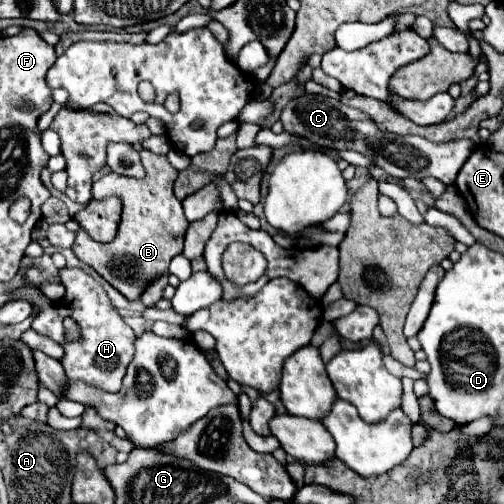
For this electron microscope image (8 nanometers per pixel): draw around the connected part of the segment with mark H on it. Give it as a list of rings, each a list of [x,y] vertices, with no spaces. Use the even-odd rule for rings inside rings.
[[[61,268],[59,270],[61,284],[65,286],[65,296],[59,302],[49,300],[39,288],[35,286],[23,286],[17,290],[11,290],[11,298],[27,300],[37,312],[33,314],[31,328],[43,336],[49,336],[57,344],[63,346],[65,356],[61,360],[65,374],[69,380],[81,380],[89,386],[101,388],[105,392],[117,392],[121,388],[125,370],[135,354],[135,332],[131,326],[125,324],[125,320],[119,316],[115,306],[111,304],[107,292],[99,282],[95,282],[89,274],[85,274],[79,268]],[[71,316],[81,326],[81,340],[67,342],[65,340],[65,328],[63,318]]]

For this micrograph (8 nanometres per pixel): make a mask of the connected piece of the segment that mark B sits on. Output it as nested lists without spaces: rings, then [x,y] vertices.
[[[141,150],[141,160],[147,170],[147,176],[143,180],[111,172],[93,184],[95,198],[117,196],[123,202],[121,222],[115,240],[103,244],[93,240],[85,230],[77,230],[77,238],[73,244],[75,256],[81,262],[89,264],[129,300],[141,300],[143,292],[155,278],[169,274],[169,262],[173,256],[183,252],[183,236],[189,226],[183,214],[181,200],[173,196],[173,182],[177,178],[177,170],[169,164],[167,156]]]

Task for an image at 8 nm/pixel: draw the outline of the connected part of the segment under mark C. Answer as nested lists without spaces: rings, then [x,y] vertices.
[[[303,94],[297,96],[293,102],[285,106],[281,112],[281,122],[285,132],[303,136],[323,148],[333,150],[355,150],[363,156],[369,156],[375,166],[383,168],[389,176],[395,178],[417,178],[423,180],[427,176],[433,176],[441,180],[443,184],[453,184],[459,168],[473,152],[473,140],[455,140],[445,144],[433,144],[421,136],[397,136],[391,132],[383,132],[377,128],[377,124],[361,110],[341,104],[339,100],[317,96],[317,94]]]

